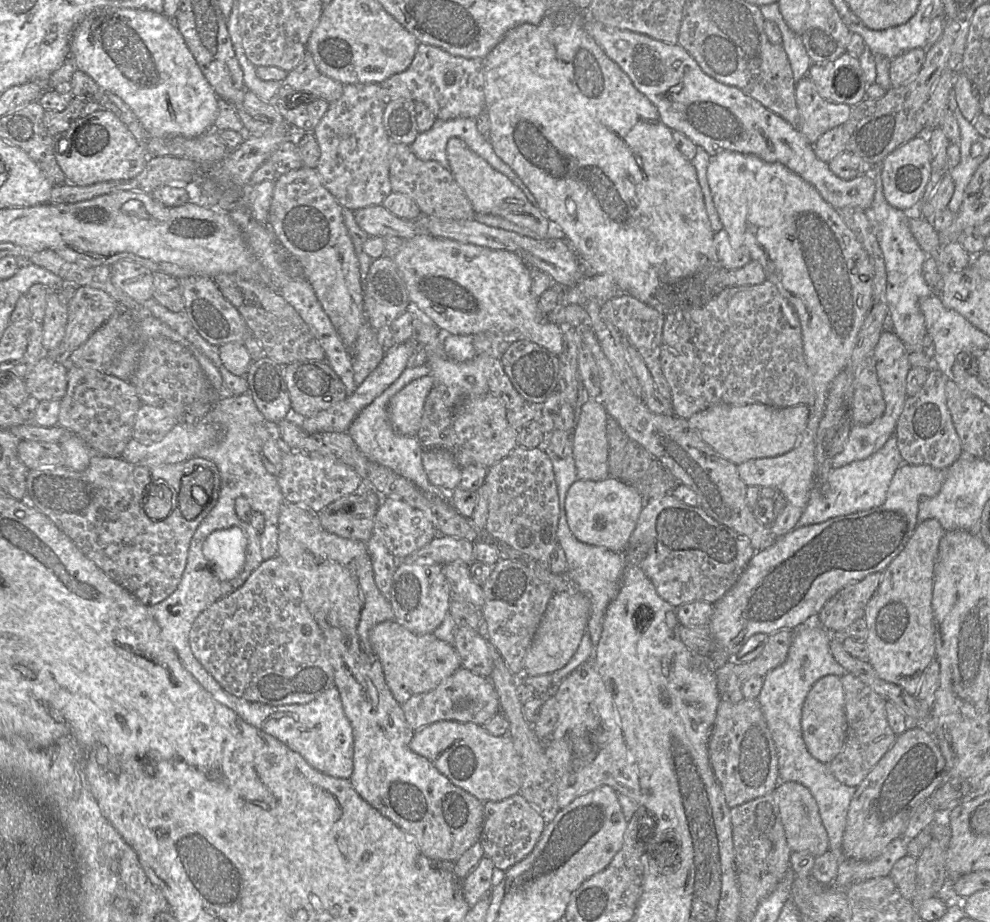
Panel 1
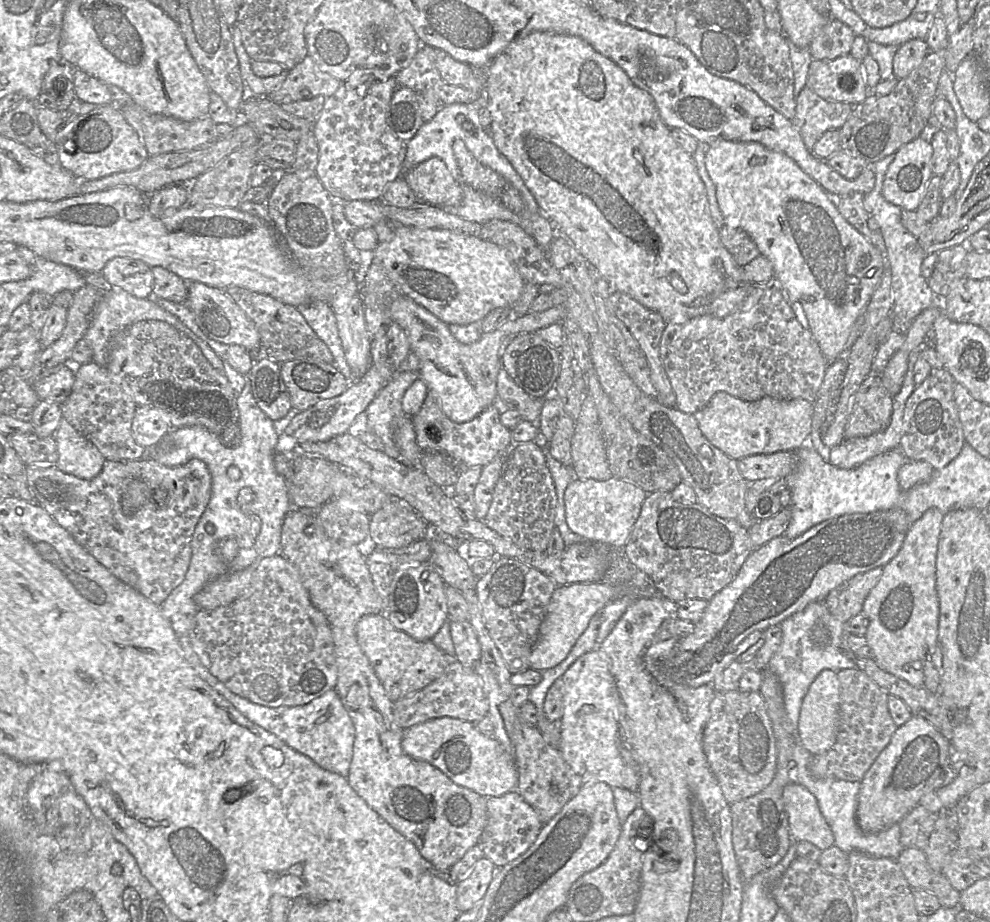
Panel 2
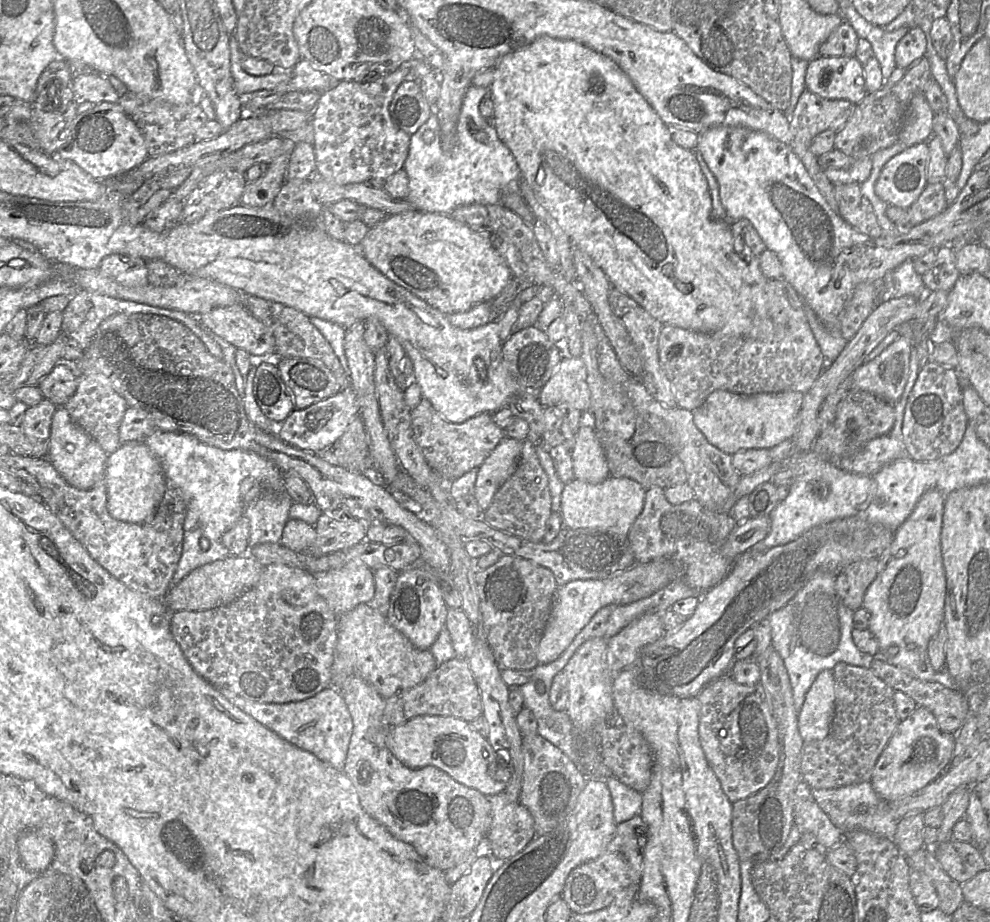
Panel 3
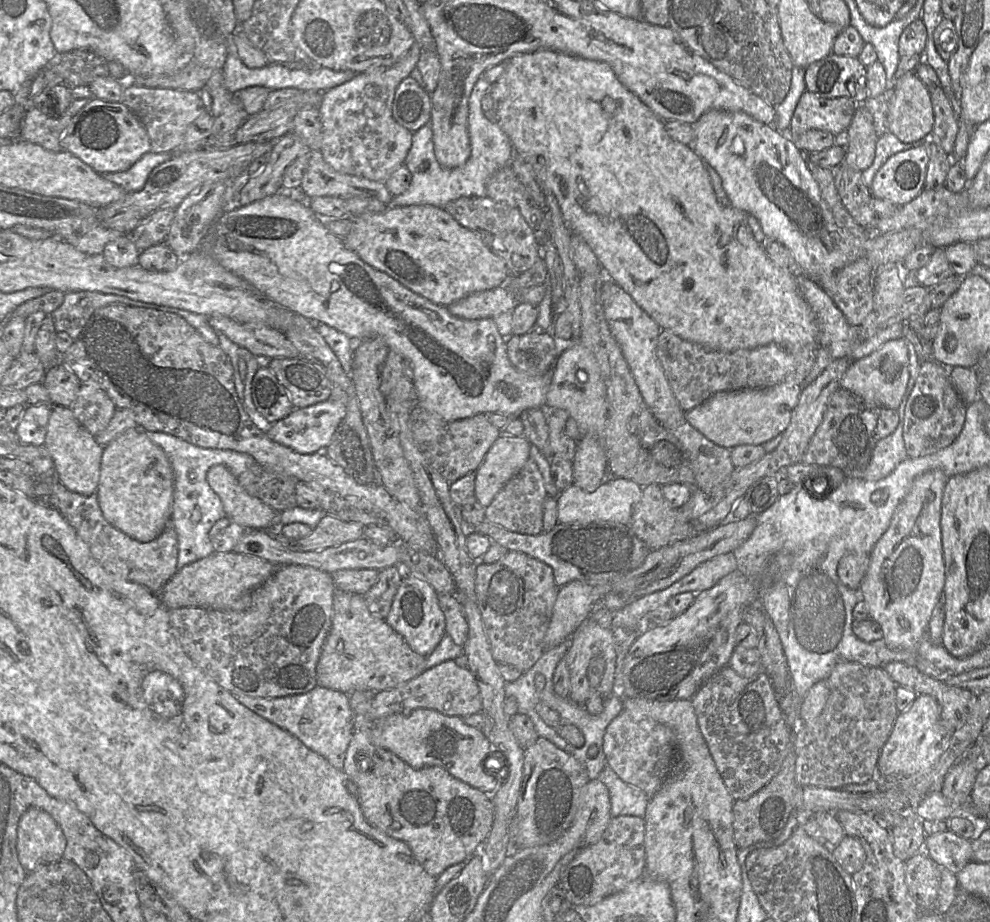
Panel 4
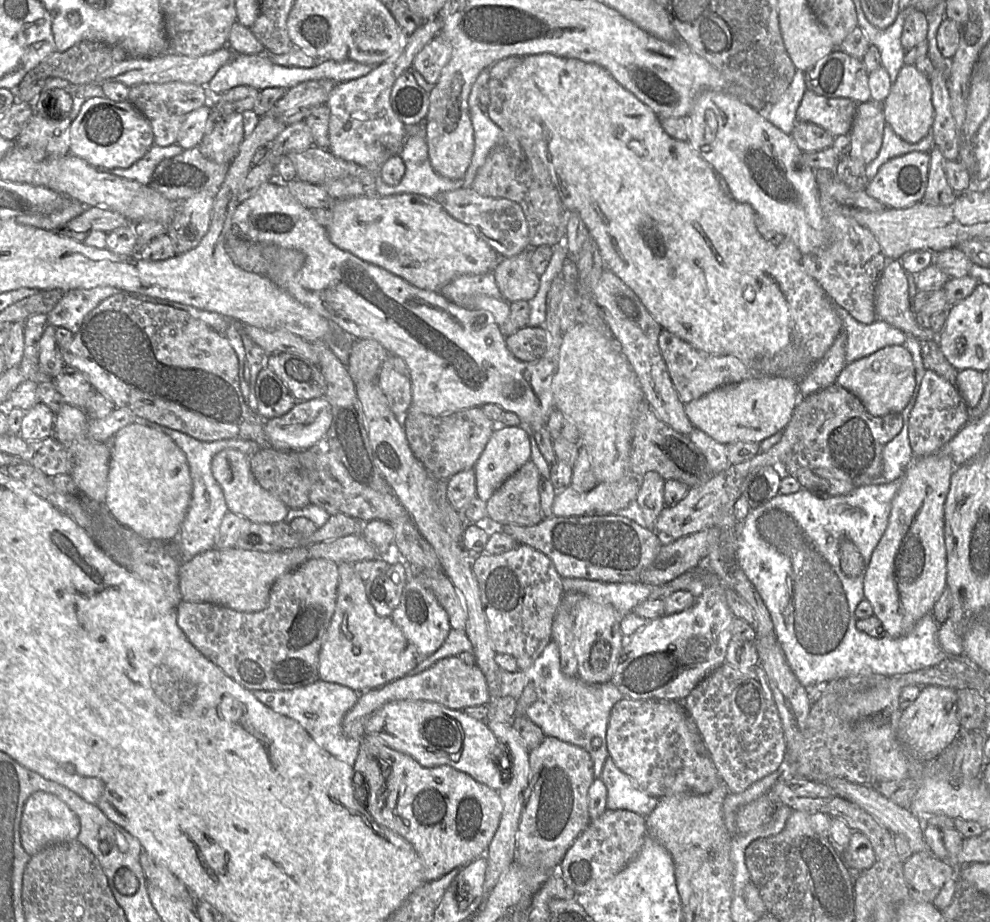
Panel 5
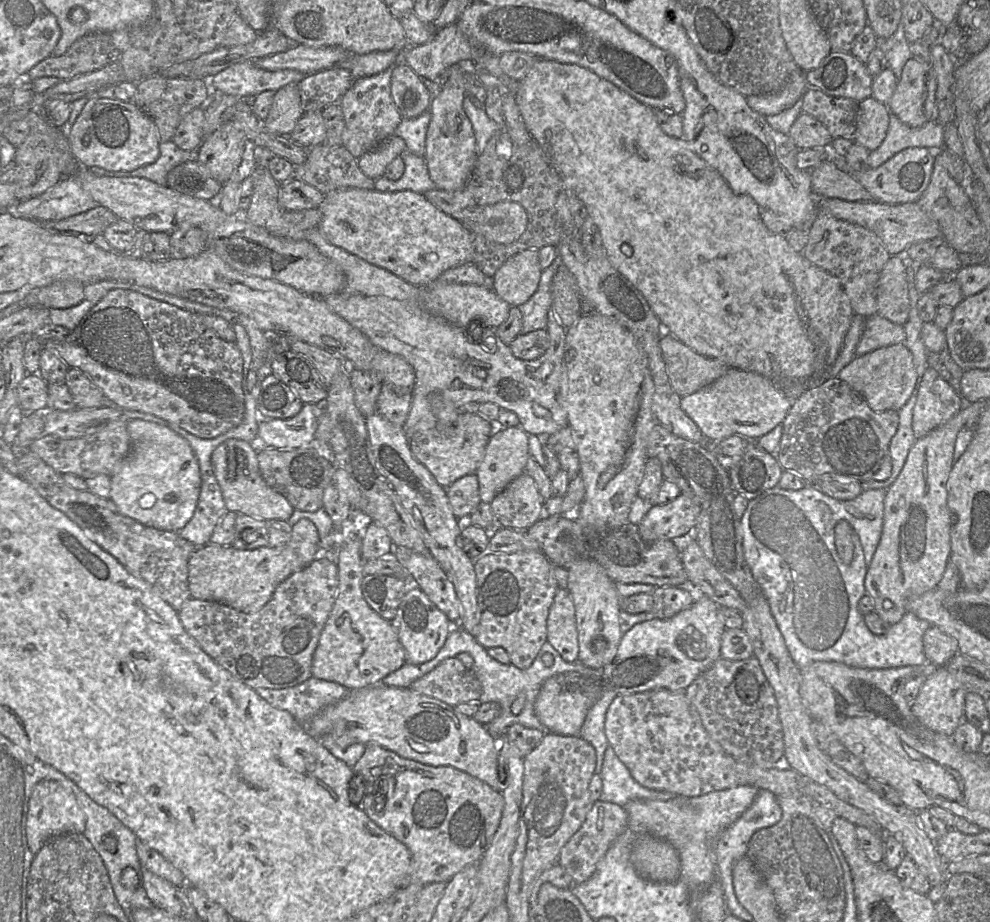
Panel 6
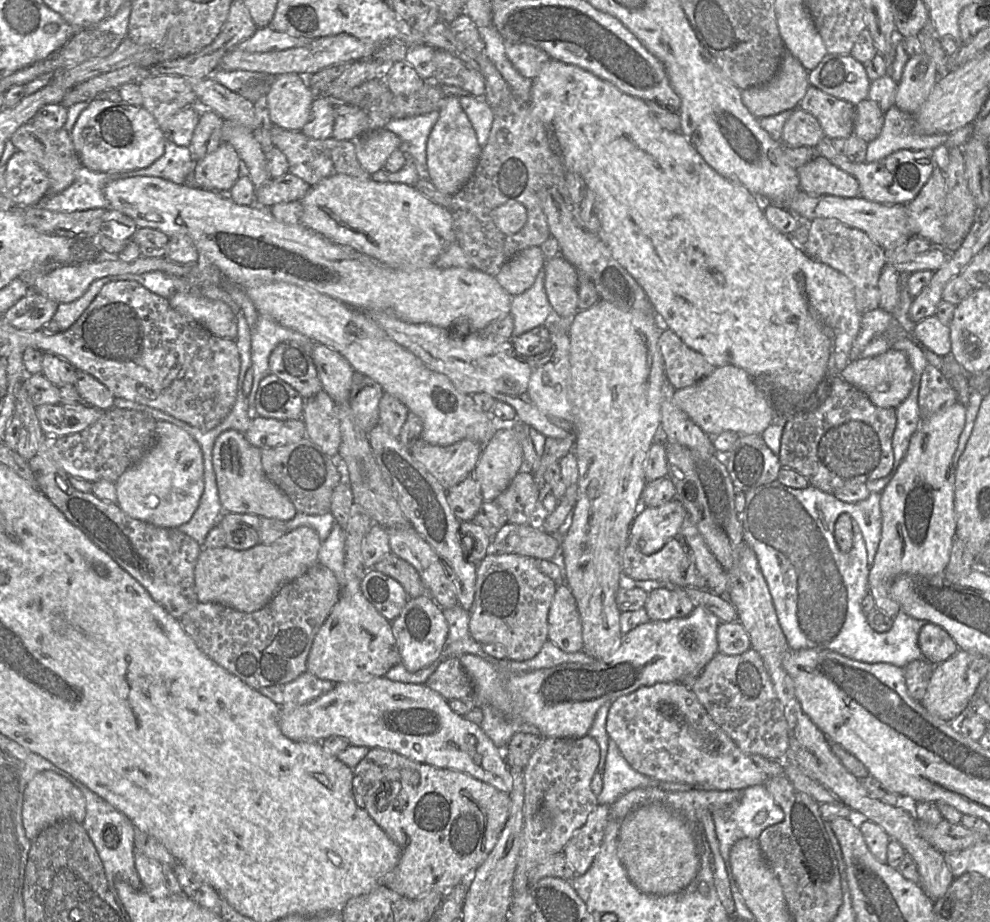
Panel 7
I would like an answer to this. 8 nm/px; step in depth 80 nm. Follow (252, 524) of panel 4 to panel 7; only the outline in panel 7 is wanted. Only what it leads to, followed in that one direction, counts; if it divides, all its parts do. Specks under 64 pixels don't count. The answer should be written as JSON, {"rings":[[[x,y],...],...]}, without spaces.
{"rings":[[[224,431],[216,439],[212,452],[218,494],[224,512],[253,514],[260,518],[289,521],[297,510],[287,495],[271,482],[262,467],[261,449],[252,446],[244,434]]]}

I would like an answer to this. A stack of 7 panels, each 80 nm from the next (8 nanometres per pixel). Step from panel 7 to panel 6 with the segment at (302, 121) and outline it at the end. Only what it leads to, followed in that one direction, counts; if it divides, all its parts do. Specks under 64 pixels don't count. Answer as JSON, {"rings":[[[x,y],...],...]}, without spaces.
{"rings":[[[289,84],[275,92],[263,125],[273,133],[289,135],[303,114],[299,90],[296,84]]]}

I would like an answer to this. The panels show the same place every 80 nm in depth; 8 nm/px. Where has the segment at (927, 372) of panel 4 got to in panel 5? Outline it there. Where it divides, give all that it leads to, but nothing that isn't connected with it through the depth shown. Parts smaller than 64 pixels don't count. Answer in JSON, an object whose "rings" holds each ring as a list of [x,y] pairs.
{"rings":[[[932,370],[926,371],[916,403],[909,417],[908,436],[914,457],[935,454],[966,425],[970,409],[958,388]]]}

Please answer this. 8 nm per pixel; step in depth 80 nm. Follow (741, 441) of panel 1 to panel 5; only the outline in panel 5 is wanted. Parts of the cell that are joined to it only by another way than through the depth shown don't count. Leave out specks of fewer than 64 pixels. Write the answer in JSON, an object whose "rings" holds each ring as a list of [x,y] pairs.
{"rings":[[[762,376],[724,385],[685,404],[685,414],[694,427],[719,443],[760,443],[778,431],[783,431],[790,422],[800,400],[799,383],[777,376]]]}

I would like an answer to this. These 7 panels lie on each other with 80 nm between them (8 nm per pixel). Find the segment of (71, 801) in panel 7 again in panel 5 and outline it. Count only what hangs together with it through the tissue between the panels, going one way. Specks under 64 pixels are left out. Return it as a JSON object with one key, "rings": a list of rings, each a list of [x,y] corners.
{"rings":[[[43,791],[35,792],[28,798],[24,808],[21,839],[23,848],[29,855],[37,855],[57,843],[77,840],[80,830],[78,816],[62,799]]]}

